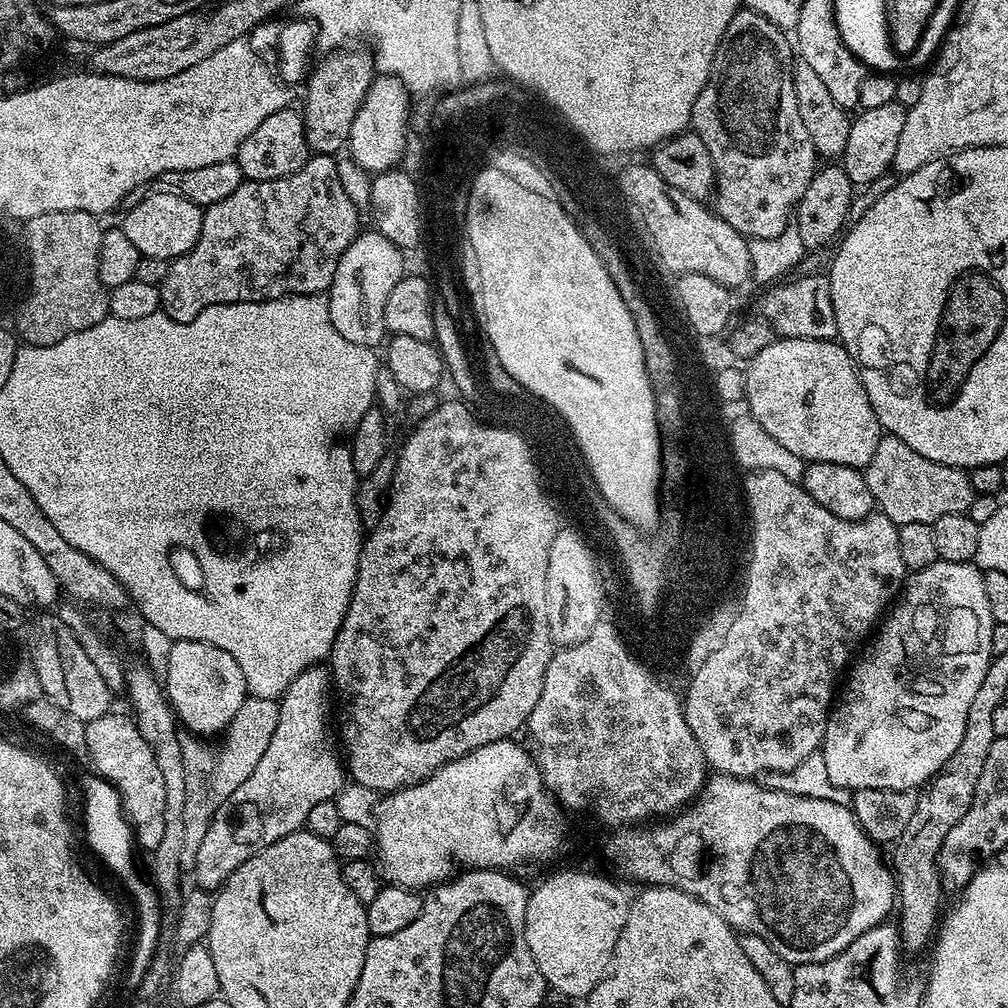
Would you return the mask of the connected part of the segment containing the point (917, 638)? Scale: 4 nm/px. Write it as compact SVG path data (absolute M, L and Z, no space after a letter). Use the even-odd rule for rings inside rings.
M939 559L934 562L934 566L926 566L926 570L913 572L907 577L894 607L887 613L886 619L879 625L878 631L875 633L875 636L877 635L876 641L874 641L874 636L871 643L863 649L863 652L865 651L864 657L860 661L857 659L851 665L850 675L843 681L842 691L833 703L831 712L828 713L822 755L826 774L829 775L830 782L835 788L849 790L873 788L874 790L910 792L923 789L924 785L937 772L944 769L944 763L950 758L950 754L954 754L954 750L958 750L958 742L962 742L962 733L966 731L966 714L970 714L970 702L974 702L974 694L978 694L978 686L982 686L982 678L986 678L986 670L992 664L993 654L990 638L992 637L993 623L990 605L986 599L984 572L977 568L975 563L963 564L962 562L946 562Z

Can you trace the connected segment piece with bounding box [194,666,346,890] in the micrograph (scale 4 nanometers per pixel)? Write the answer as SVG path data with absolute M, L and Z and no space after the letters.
M313 666L298 674L278 701L278 726L269 746L246 782L217 809L195 854L195 883L201 889L219 889L242 862L266 845L286 838L286 834L301 831L307 825L310 810L314 810L318 802L337 797L346 784L346 764L337 751L333 721L332 724L328 721L328 715L334 712L329 669Z

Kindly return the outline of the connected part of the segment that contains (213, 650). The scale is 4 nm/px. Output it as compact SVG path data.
M173 640L166 678L162 683L179 723L200 738L211 738L215 732L223 733L249 697L242 666L238 666L226 650L218 650L218 646L206 642Z

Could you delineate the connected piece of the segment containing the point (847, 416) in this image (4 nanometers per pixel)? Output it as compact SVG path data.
M778 338L766 350L758 350L754 359L749 360L746 364L744 374L744 395L746 397L747 411L766 430L766 434L771 434L777 442L782 442L786 450L791 450L793 454L798 454L805 462L817 460L818 462L838 462L842 466L859 468L863 470L874 458L874 450L878 450L878 442L882 435L882 429L878 418L874 414L874 406L870 406L870 398L866 398L866 390L860 381L860 374L856 371L856 363L850 358L850 354L844 349L843 344L836 340L807 340L806 338L790 338L785 340Z

